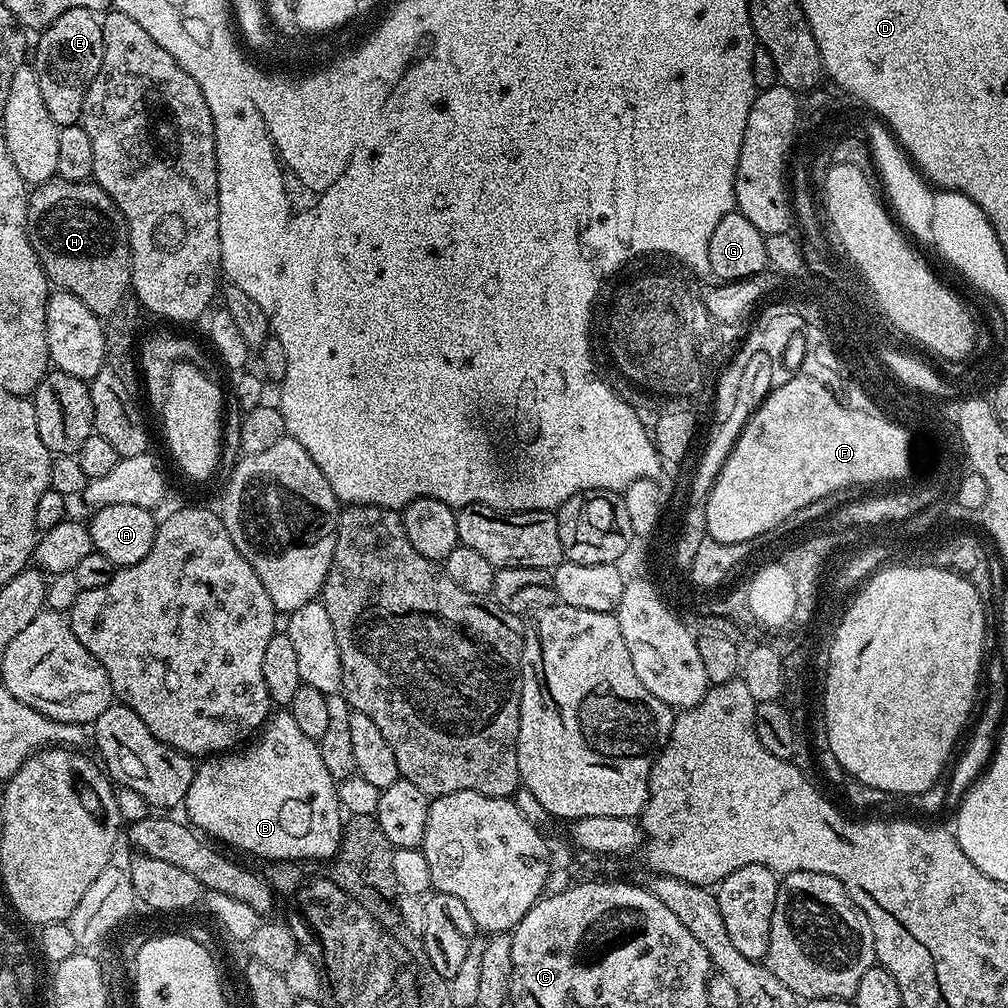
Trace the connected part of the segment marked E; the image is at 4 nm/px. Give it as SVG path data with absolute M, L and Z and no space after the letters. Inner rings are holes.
M85 8L66 10L49 28L39 33L40 41L35 41L34 67L38 74L38 86L46 102L46 111L58 127L81 123L86 102L86 90L102 66L104 43L102 42L102 20L97 13Z

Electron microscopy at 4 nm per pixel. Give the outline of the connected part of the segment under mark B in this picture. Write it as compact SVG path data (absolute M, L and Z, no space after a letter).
M288 710L273 711L270 719L263 725L259 736L260 741L257 744L249 743L243 749L245 752L241 756L232 756L236 754L216 754L211 758L205 759L197 767L194 778L190 782L190 790L186 790L186 798L182 805L183 811L188 811L189 818L187 817L187 819L190 821L191 827L199 830L205 837L211 838L213 841L219 842L218 840L221 840L222 843L229 844L232 848L242 848L246 852L262 856L268 860L267 862L297 862L308 856L325 856L330 854L334 844L340 841L340 828L344 823L344 818L340 800L337 798L338 784L336 778L333 778L323 754L320 753L321 745L315 740L306 738L306 734L302 734L302 729L295 724L291 711Z

